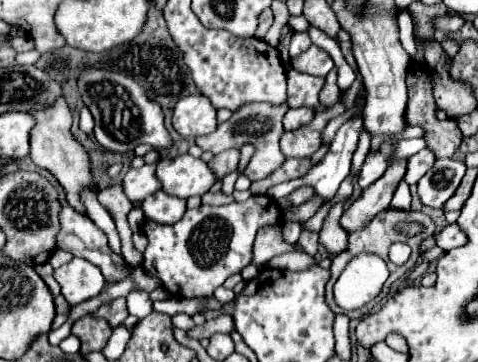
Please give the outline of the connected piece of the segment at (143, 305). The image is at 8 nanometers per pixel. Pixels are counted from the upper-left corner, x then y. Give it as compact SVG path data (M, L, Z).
M129 293L127 295L127 311L129 315L135 315L139 319L143 319L143 315L149 315L153 311L149 295L147 293Z

